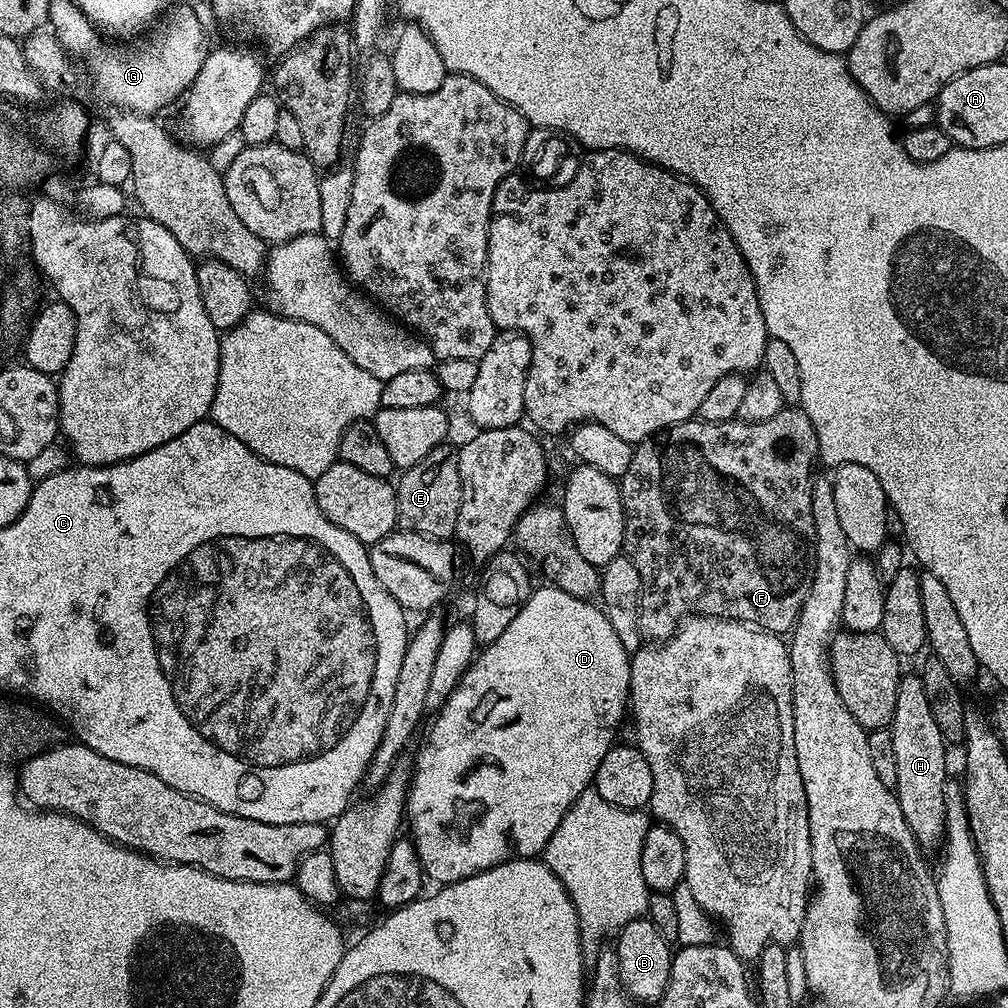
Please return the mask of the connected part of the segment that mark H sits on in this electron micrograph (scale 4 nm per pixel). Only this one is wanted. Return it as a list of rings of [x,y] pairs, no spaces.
[[[901,675],[896,709],[891,722],[894,738],[894,759],[898,766],[896,801],[902,806],[902,814],[921,849],[939,849],[944,839],[946,822],[946,798],[944,786],[949,783],[948,756],[944,753],[946,741],[934,714],[930,714],[930,702],[926,702],[926,690],[922,690],[919,675]]]

